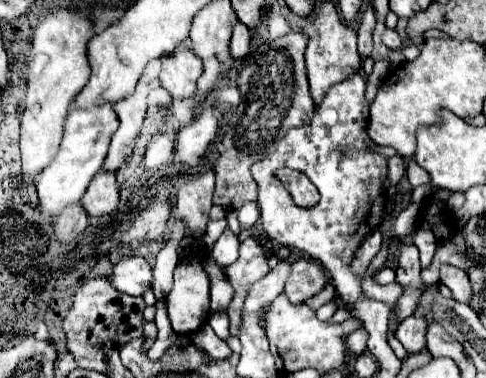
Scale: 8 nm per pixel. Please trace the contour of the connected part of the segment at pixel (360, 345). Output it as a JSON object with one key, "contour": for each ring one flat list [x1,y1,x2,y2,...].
{"contour":[[356,329,352,335,348,335,346,349,352,353,364,353,366,351,366,329]]}

